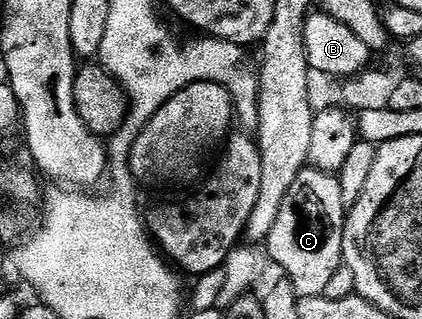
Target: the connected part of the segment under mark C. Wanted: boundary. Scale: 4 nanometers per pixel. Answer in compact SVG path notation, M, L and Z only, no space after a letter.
M305 168L282 200L274 228L266 243L268 254L281 266L300 298L319 298L341 273L344 261L344 219L346 207L337 175Z

